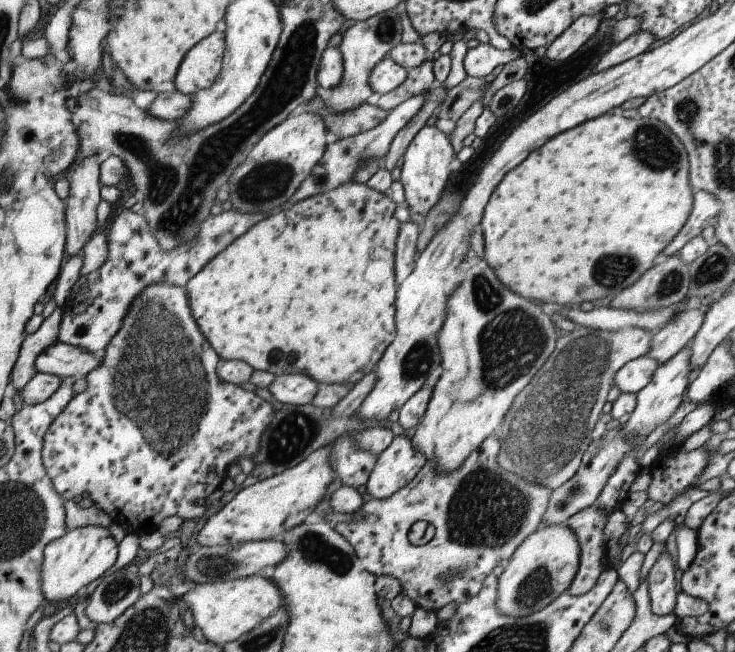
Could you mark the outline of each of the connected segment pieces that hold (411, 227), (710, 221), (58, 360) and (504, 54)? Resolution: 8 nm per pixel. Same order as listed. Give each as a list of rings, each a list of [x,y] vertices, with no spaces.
[[[401,222],[398,224],[398,232],[394,245],[394,280],[400,284],[409,276],[414,268],[414,260],[417,255],[416,239],[418,238],[417,224],[413,222]]]
[[[697,192],[692,196],[692,206],[683,227],[675,234],[675,237],[667,244],[666,248],[660,252],[655,262],[665,260],[672,255],[679,253],[679,250],[694,237],[697,237],[701,230],[707,226],[713,226],[716,222],[719,206],[711,197],[711,194]]]
[[[56,343],[41,352],[34,361],[35,373],[53,377],[83,379],[100,364],[92,353],[72,345]]]
[[[479,43],[467,50],[463,56],[463,69],[466,77],[484,78],[496,67],[520,57],[520,52],[509,48],[501,51],[487,44]]]

